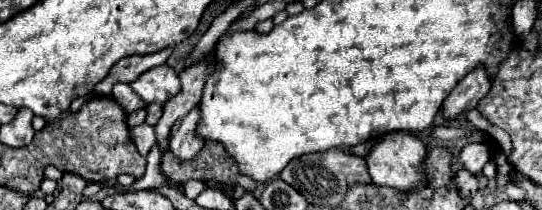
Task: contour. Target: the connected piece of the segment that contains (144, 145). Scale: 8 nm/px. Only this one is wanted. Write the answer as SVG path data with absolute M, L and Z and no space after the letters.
M143 123L130 128L130 133L133 143L136 145L139 153L146 158L149 150L156 144L154 126Z

